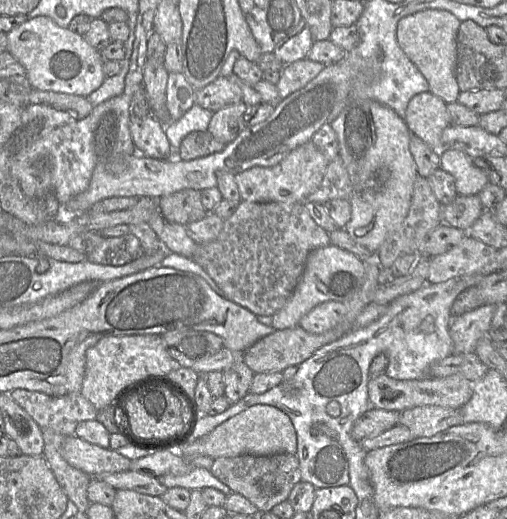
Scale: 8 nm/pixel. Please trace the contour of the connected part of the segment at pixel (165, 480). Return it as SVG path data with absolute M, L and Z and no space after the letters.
M193 467L186 475L165 474L157 478L167 488L184 487L193 490L213 487L226 496L232 493L232 490L227 485L218 480L210 470L204 467Z

